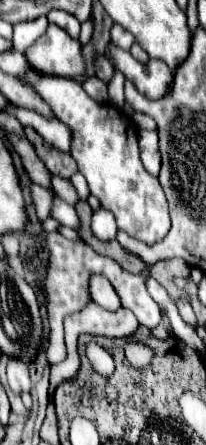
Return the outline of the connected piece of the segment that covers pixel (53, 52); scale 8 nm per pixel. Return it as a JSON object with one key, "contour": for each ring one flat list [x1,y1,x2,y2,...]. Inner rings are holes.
{"contour":[[48,25,46,33,26,53,26,59,32,61,32,67,48,75,76,77,84,71,78,39,72,39,58,25]]}

